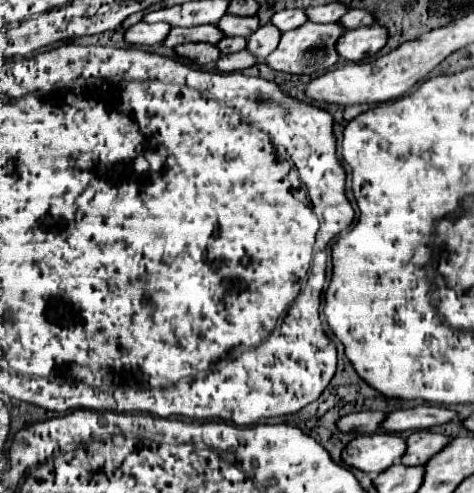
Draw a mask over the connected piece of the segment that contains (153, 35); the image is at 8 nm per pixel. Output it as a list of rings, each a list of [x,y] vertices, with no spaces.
[[[139,21],[135,23],[133,27],[125,29],[125,41],[129,45],[157,45],[163,41],[163,37],[167,37],[169,33],[169,25],[163,25],[163,23],[145,23],[145,21]]]

